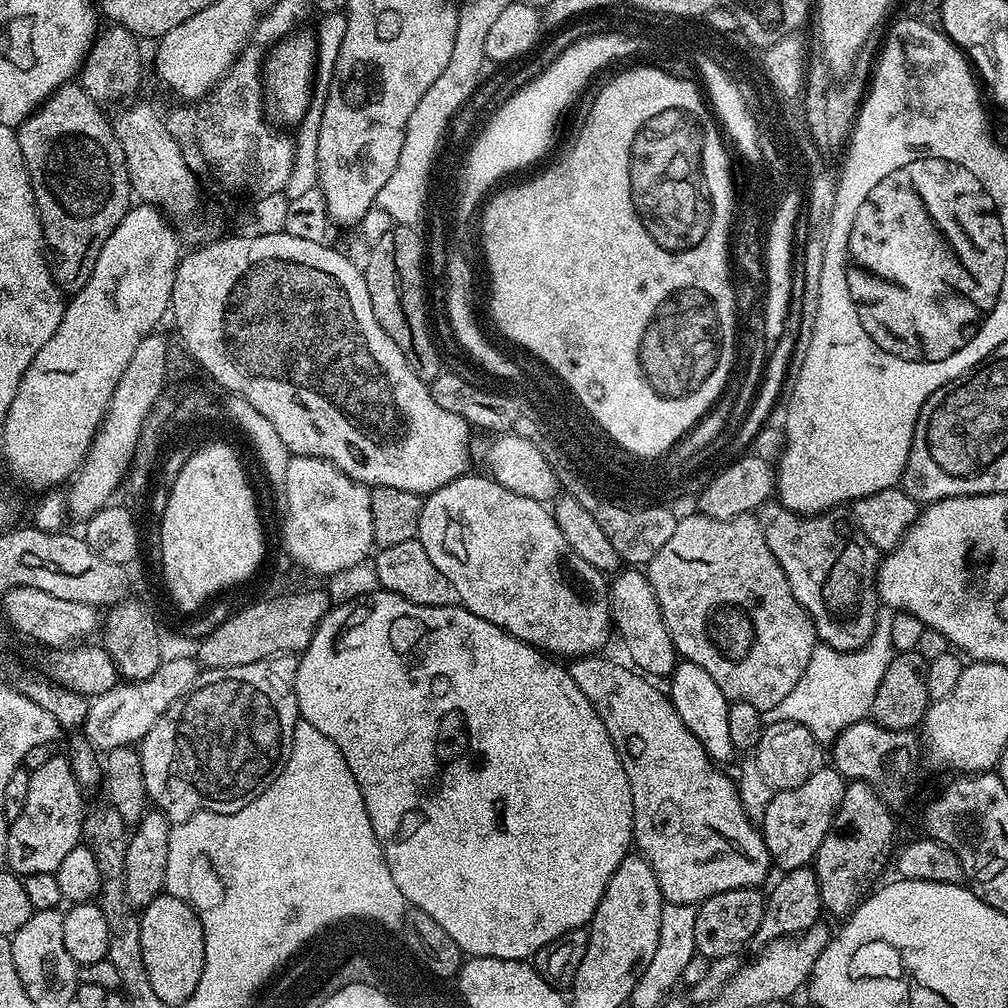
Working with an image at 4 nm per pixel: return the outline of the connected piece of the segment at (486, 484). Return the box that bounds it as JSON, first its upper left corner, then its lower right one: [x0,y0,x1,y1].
[418,474,614,658]

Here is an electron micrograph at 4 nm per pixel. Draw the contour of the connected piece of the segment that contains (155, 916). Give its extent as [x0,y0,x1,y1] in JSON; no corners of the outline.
[139,894,204,1006]

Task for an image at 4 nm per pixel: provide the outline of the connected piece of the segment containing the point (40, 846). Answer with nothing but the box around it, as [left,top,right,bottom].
[7,754,84,878]

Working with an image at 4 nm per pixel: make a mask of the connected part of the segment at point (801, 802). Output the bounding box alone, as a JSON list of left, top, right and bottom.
[762,766,845,872]

